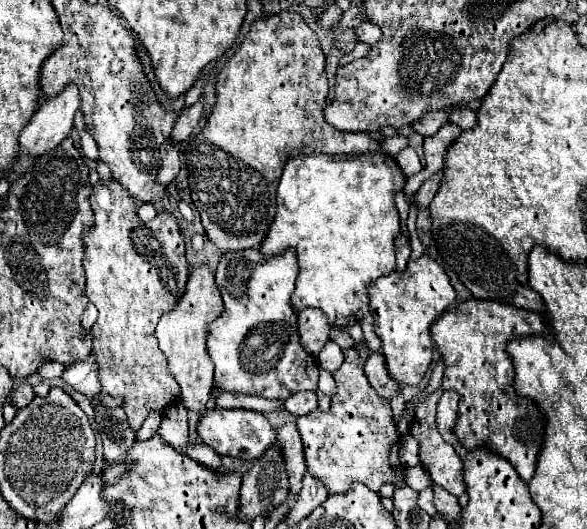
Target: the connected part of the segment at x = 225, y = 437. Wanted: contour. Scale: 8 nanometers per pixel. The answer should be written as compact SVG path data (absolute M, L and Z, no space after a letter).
M213 408L203 416L199 416L199 440L211 446L221 456L255 460L263 456L263 452L275 442L275 430L271 428L269 420L259 412Z

